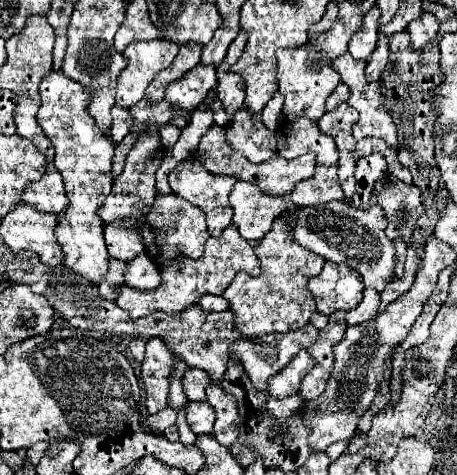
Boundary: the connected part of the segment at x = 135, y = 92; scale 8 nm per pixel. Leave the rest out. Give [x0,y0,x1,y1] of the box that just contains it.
[117,39,179,109]

